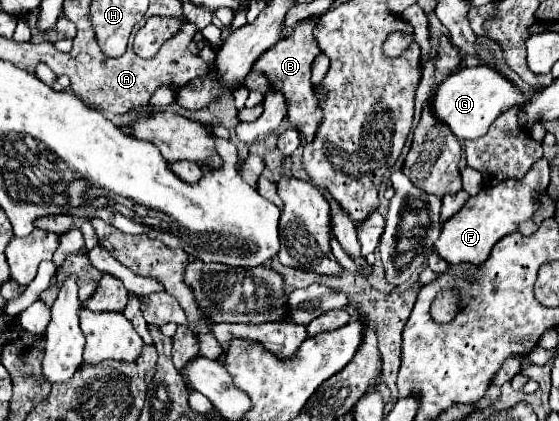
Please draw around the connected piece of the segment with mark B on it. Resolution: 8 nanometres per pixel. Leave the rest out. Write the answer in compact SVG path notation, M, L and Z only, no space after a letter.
M299 21L295 25L295 31L289 37L279 39L279 43L273 45L271 49L267 49L253 65L255 71L263 71L269 77L273 89L281 91L287 97L289 123L297 131L303 131L307 143L313 141L313 135L317 133L317 123L321 123L321 111L317 107L313 83L311 83L311 65L319 53L321 53L321 49L317 47L317 41L313 39L313 25Z

